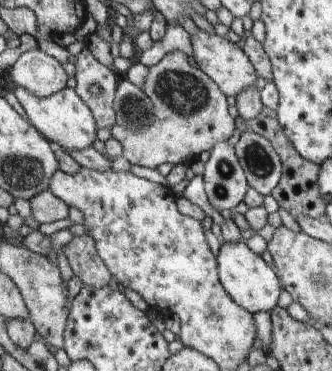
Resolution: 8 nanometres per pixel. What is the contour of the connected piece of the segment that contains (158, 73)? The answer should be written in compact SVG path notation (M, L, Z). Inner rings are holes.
M181 51L166 53L158 64L150 67L142 90L153 104L152 124L138 133L126 130L118 124L110 128L112 136L123 146L123 157L130 164L157 169L164 162L176 165L188 159L196 160L204 150L211 150L216 144L228 141L234 132L234 118L228 112L228 100L221 88L201 68L194 68L194 64L190 64L190 60Z

